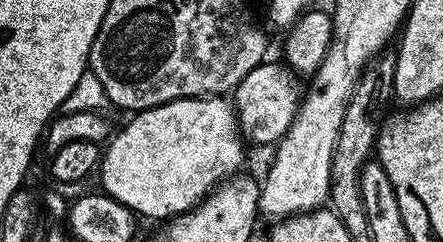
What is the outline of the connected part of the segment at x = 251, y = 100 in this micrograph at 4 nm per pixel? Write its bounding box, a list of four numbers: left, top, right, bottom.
[232,60,300,147]

